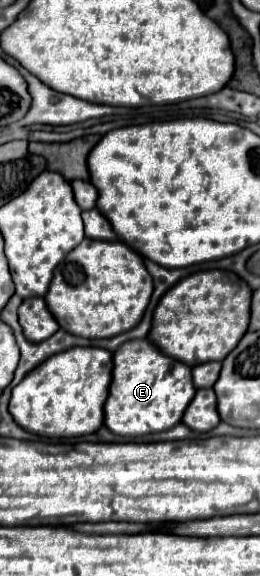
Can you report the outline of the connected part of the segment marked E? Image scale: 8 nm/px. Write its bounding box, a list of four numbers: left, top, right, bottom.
[105,339,195,437]

